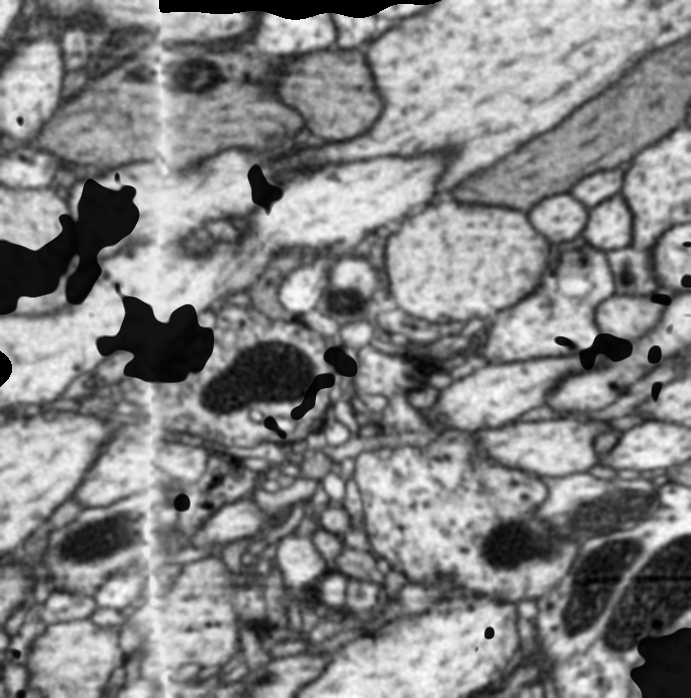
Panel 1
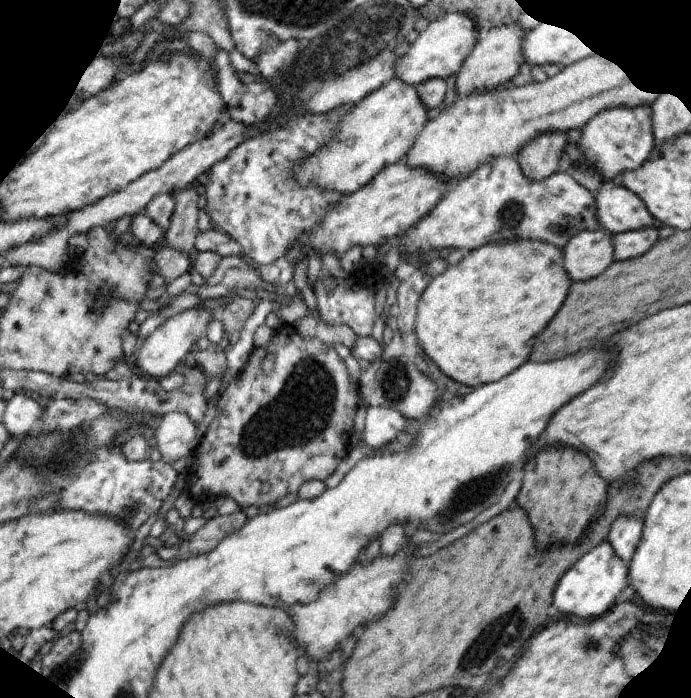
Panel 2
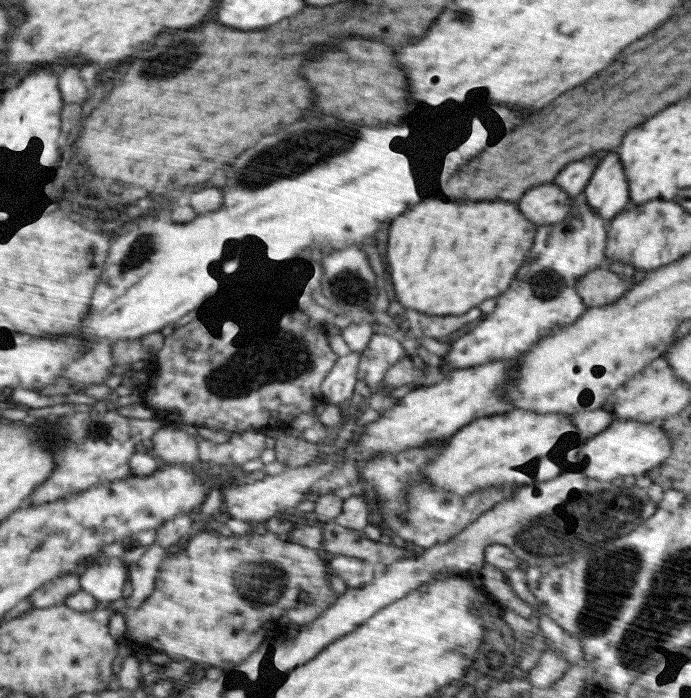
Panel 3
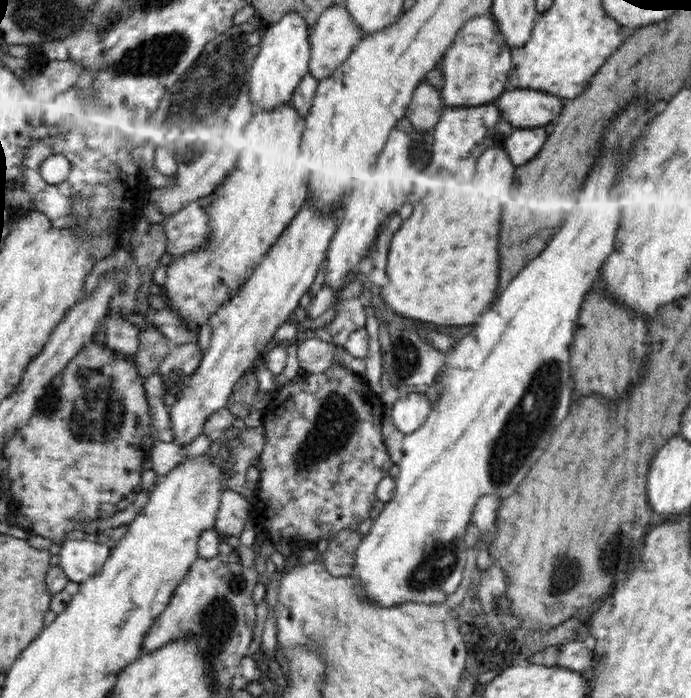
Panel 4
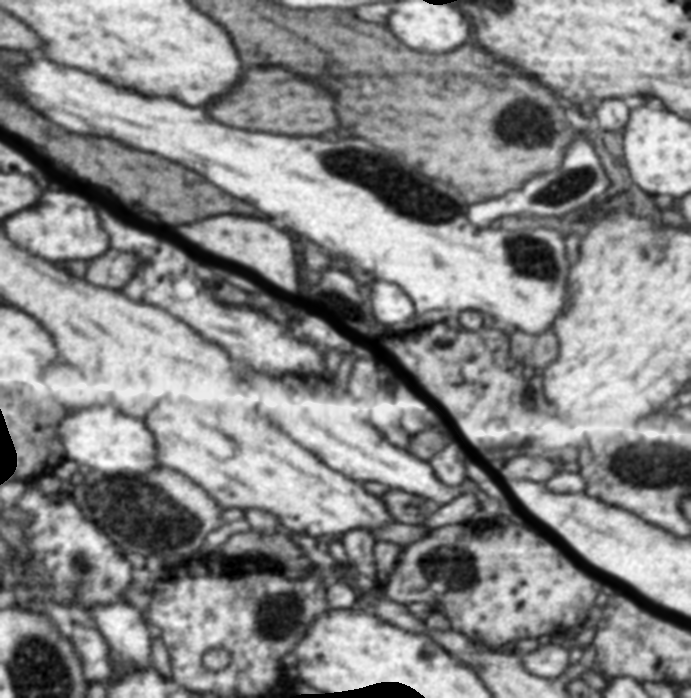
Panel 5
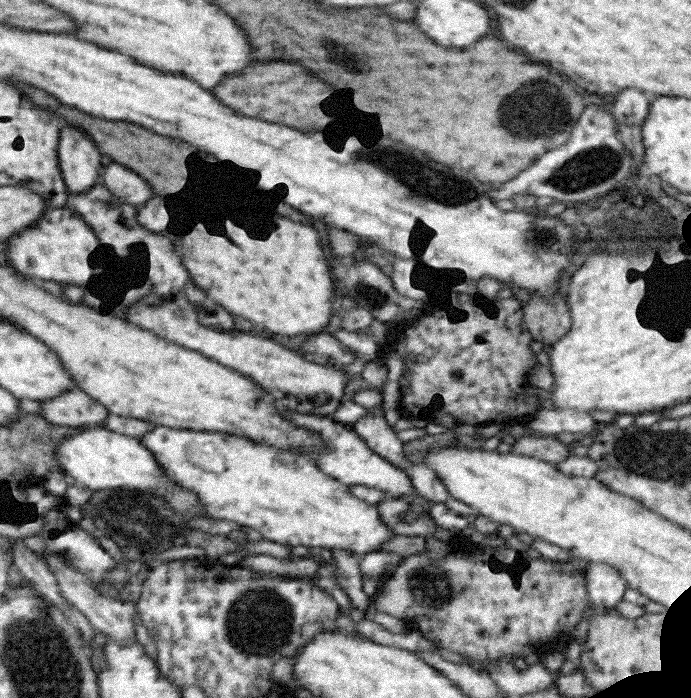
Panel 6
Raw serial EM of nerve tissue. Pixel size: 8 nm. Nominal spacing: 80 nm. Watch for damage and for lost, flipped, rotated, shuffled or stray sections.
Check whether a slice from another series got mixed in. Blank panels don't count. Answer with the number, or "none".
none

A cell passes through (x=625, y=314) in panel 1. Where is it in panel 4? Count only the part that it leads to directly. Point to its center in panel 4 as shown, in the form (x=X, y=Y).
(x=424, y=112)

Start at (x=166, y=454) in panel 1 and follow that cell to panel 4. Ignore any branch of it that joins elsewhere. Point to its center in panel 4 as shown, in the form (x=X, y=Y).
(x=233, y=509)

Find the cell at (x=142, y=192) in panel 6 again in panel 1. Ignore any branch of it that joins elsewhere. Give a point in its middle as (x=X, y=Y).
(x=598, y=186)

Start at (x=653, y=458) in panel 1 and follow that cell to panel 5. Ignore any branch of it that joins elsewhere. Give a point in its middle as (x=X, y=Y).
(x=114, y=444)

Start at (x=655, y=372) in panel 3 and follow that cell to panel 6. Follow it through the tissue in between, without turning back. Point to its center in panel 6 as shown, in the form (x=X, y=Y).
(x=75, y=408)

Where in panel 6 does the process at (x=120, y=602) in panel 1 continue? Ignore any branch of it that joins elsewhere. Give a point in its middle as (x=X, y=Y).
(x=606, y=587)

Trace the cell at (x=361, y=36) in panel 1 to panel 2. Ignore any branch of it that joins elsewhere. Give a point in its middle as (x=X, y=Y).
(x=625, y=530)

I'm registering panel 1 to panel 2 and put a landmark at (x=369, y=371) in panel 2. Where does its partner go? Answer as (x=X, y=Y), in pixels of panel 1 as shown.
(x=331, y=329)

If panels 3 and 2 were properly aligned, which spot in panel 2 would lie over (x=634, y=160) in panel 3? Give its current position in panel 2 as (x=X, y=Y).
(x=670, y=209)

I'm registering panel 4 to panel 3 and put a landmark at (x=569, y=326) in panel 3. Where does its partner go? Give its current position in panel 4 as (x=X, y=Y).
(x=387, y=124)

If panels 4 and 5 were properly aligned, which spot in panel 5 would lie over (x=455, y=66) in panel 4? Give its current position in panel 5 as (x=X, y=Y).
(x=56, y=247)

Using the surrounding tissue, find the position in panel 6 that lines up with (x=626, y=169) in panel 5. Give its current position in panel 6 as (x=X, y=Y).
(x=641, y=156)

